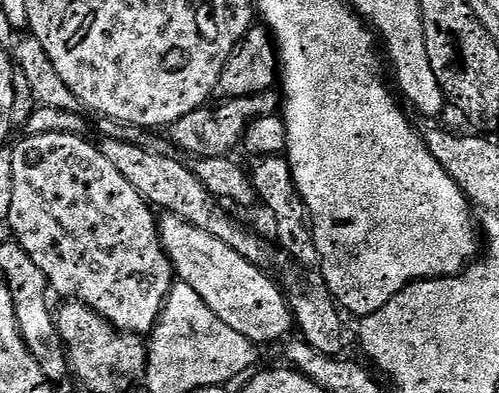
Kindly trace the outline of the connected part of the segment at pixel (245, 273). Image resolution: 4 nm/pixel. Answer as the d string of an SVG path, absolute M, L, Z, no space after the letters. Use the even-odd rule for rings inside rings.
M164 215L158 221L160 227L160 241L164 250L168 252L168 258L172 261L172 268L179 280L188 285L211 307L220 319L228 327L234 327L238 335L246 335L257 346L265 347L271 341L280 341L288 332L294 329L292 309L288 305L288 299L283 288L279 289L274 282L268 278L269 274L260 269L254 263L242 259L234 247L222 243L222 239L214 239L206 231L194 227L190 222L184 221L181 217Z

